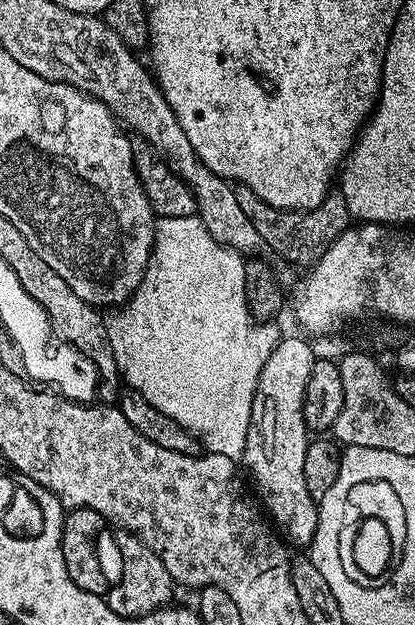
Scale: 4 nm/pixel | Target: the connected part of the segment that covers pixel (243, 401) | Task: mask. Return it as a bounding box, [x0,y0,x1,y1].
[106,217,282,460]

